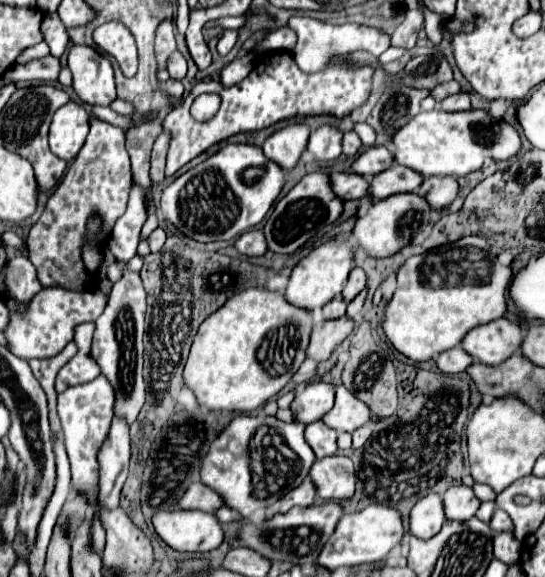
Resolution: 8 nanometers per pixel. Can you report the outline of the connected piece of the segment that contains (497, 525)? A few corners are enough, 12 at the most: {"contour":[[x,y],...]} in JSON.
{"contour":[[496,509],[492,515],[492,529],[512,531],[510,517]]}

